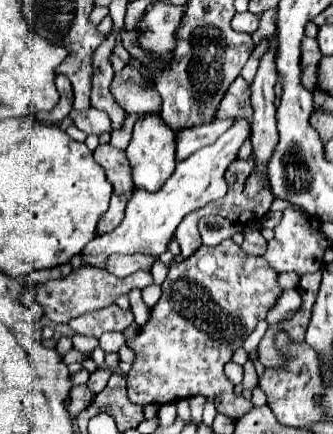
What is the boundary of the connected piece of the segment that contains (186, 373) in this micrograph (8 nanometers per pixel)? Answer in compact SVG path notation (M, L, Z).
M227 238L219 246L201 246L191 258L173 262L161 290L163 294L151 308L149 322L127 342L137 354L127 374L129 400L139 406L161 406L181 398L205 396L229 418L245 416L253 404L233 394L233 384L223 374L223 366L281 294L277 272L265 258L247 256Z

